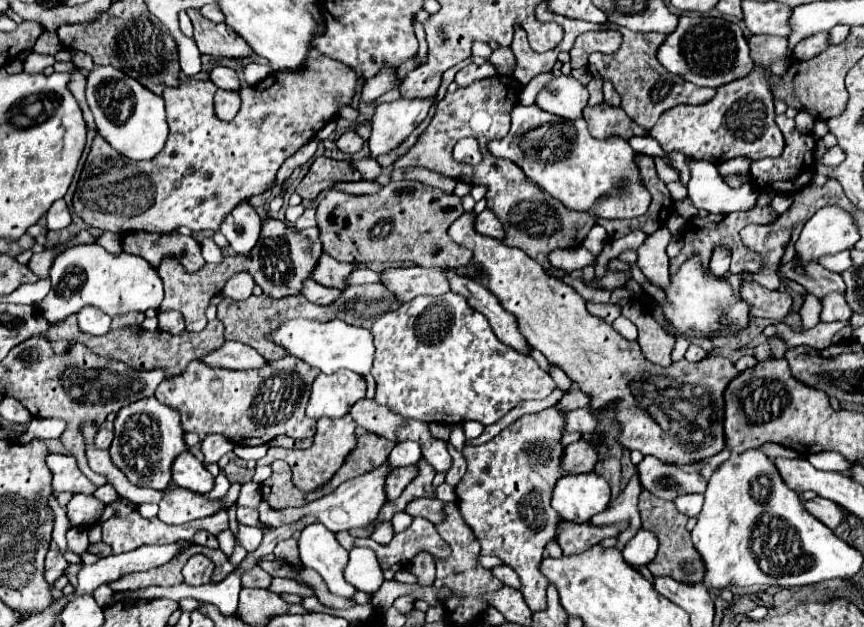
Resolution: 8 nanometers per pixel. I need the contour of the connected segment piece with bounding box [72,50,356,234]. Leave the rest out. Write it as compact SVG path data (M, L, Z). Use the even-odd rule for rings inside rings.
M310 50L302 70L284 70L284 72L280 70L258 82L256 88L244 86L240 90L242 106L236 118L232 122L222 122L214 114L212 98L216 86L210 80L194 80L194 78L180 80L178 86L164 88L162 92L168 112L168 124L170 124L170 138L164 150L148 162L134 162L114 152L112 146L102 136L96 134L84 170L78 180L72 208L88 226L118 232L118 234L130 230L166 234L176 230L178 226L186 226L190 230L218 230L220 222L228 216L228 212L236 208L236 204L272 188L280 164L288 156L292 156L302 144L314 138L316 132L338 114L340 104L350 104L354 96L354 88L356 88L354 70L348 70L340 62L316 50ZM188 168L194 168L194 172L190 174Z

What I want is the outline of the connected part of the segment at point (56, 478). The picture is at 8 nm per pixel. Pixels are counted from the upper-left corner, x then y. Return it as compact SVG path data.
M48 454L46 466L52 472L54 492L68 490L72 494L92 494L96 486L78 470L76 460L66 454Z

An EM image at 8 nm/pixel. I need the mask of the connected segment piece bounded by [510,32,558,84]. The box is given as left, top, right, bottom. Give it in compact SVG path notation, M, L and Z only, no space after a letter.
M522 32L514 34L510 48L518 60L516 70L514 70L514 78L522 84L526 84L530 78L534 78L540 72L552 70L556 58L558 58L558 46L556 46L556 50L548 50L542 54L534 52L526 40L526 34L522 34Z

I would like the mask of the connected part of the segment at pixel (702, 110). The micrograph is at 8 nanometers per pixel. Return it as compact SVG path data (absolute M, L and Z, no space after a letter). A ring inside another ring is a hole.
M754 68L752 74L720 86L716 96L706 104L680 104L666 110L652 126L650 134L660 142L662 150L666 152L676 150L690 160L708 160L714 164L736 156L760 160L764 156L778 156L784 150L782 132L774 122L772 92L768 88L762 68Z

